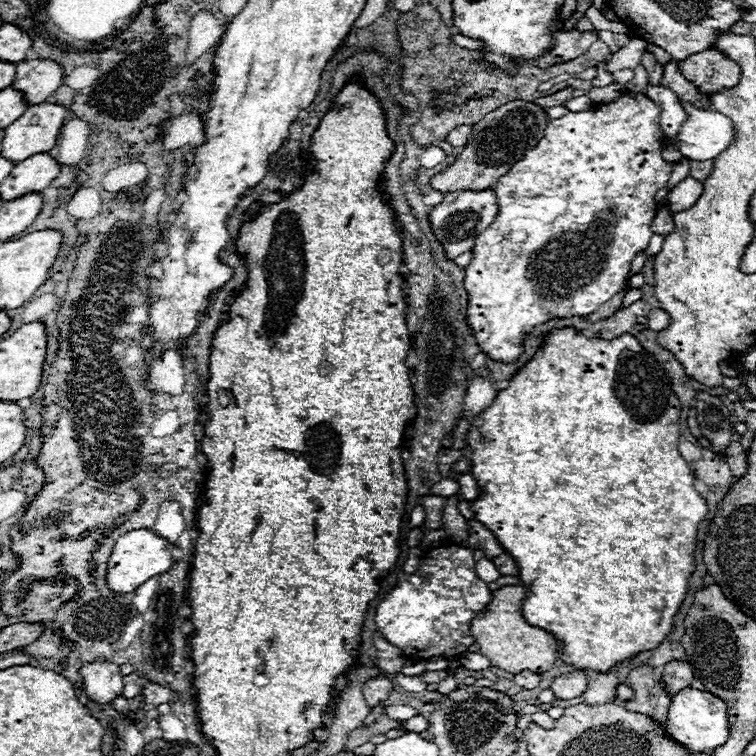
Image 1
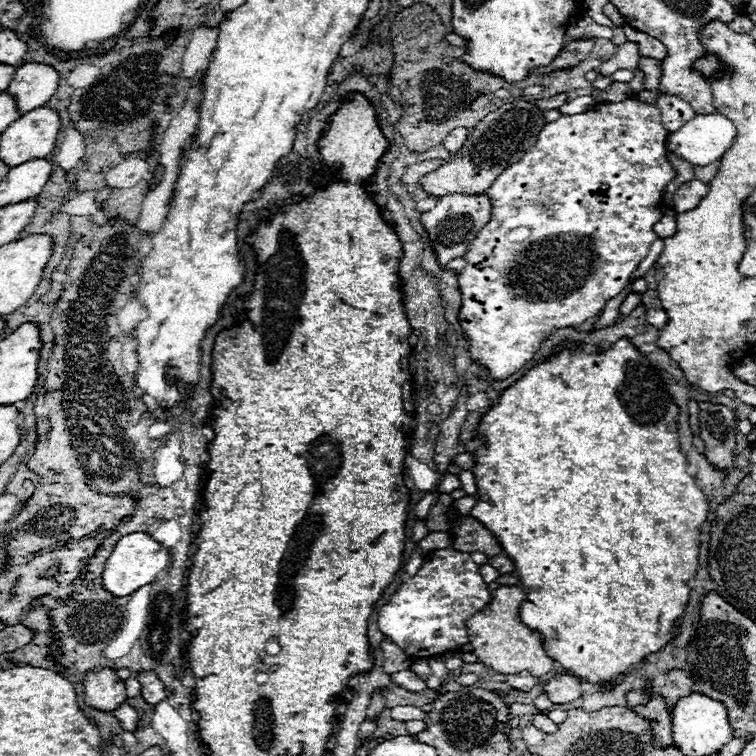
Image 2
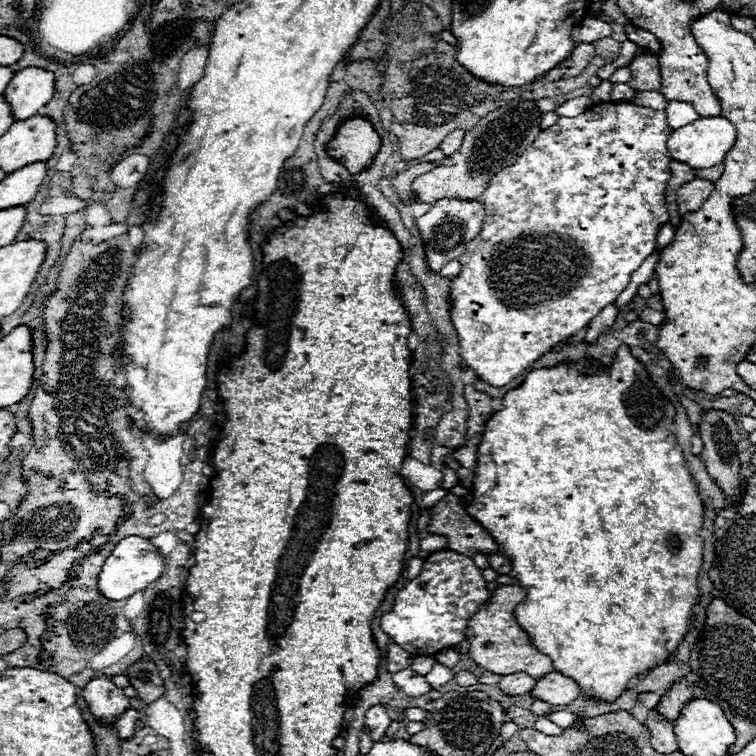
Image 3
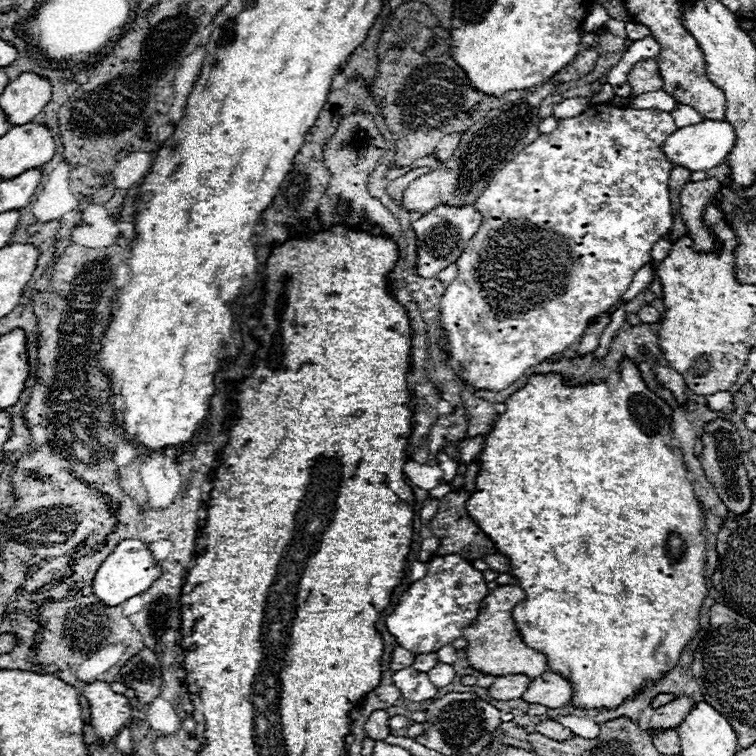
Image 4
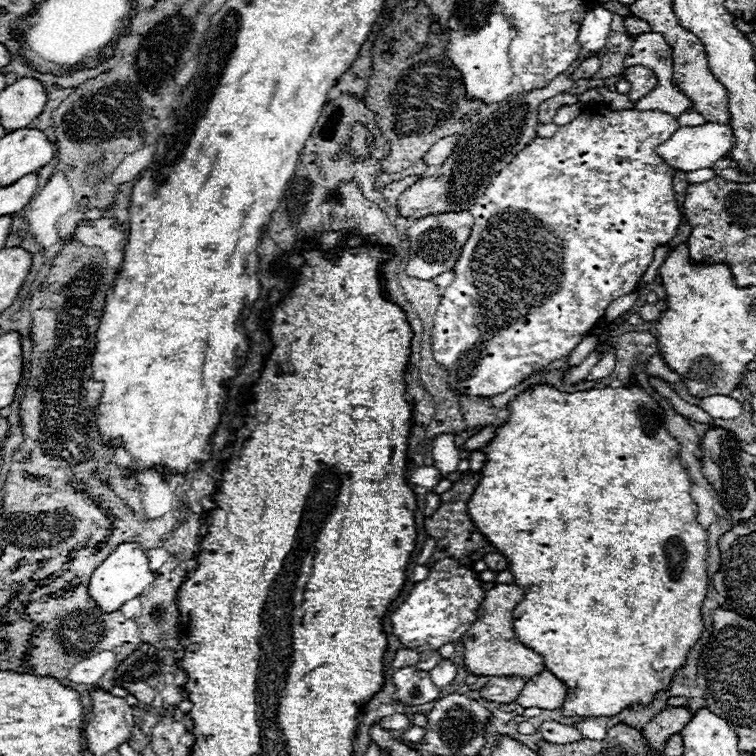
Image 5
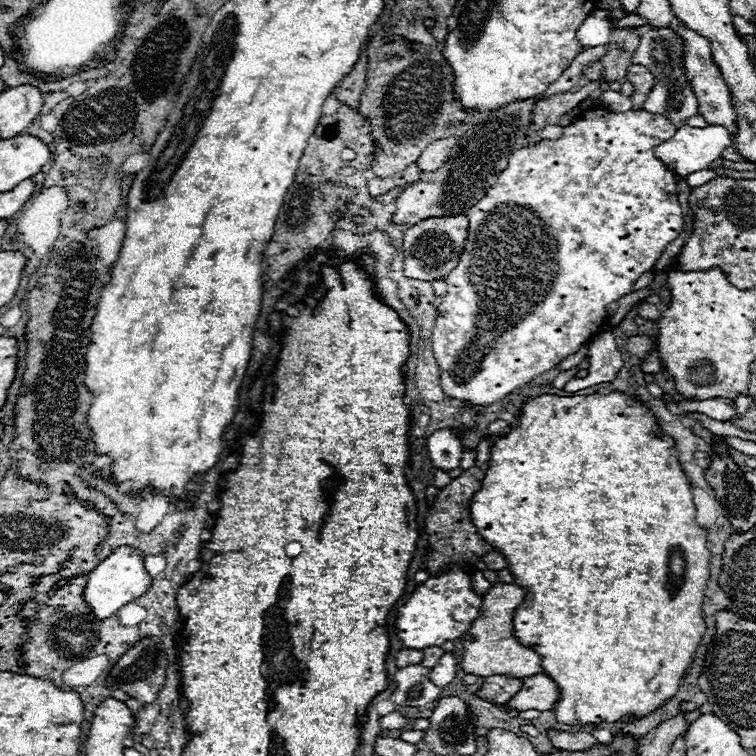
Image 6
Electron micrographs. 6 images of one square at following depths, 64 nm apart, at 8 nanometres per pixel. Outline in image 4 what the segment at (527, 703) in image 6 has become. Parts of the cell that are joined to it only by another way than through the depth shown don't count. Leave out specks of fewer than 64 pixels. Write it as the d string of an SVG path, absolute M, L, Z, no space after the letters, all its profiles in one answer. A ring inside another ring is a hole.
M544 672L542 676L530 680L522 700L528 704L542 704L546 708L562 708L572 698L572 684L554 672Z

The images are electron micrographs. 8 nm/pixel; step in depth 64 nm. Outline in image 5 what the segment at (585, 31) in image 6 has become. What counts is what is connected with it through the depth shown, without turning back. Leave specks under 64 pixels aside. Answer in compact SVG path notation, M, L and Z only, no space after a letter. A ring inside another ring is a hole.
M602 6L592 8L580 23L580 36L578 36L580 46L584 50L600 50L612 32L610 22L612 22L610 10Z

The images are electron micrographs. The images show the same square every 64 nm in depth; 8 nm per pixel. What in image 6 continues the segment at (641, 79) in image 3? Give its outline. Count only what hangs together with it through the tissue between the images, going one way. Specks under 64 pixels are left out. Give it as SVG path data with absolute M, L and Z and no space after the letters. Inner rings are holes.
M634 64L630 66L630 72L628 72L628 82L634 84L634 94L630 96L632 100L632 108L634 110L642 110L648 94L652 92L654 88L654 76L650 74L650 70L646 66L640 66L640 64Z

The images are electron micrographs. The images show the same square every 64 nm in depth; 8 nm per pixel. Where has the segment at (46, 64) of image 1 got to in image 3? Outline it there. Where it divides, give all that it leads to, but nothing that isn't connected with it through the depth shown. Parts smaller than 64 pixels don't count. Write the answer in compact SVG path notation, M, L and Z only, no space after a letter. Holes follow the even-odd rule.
M42 68L20 70L4 90L14 120L36 116L54 96L54 74Z

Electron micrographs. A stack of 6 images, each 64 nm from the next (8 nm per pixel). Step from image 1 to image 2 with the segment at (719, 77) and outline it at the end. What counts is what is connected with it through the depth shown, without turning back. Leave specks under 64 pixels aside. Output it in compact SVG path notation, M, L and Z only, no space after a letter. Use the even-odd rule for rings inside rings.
M704 54L704 58L702 60L696 60L694 62L694 66L702 72L702 76L706 76L706 80L714 74L714 70L718 70L720 68L720 62L718 62L718 58L716 56L712 56L712 54Z

